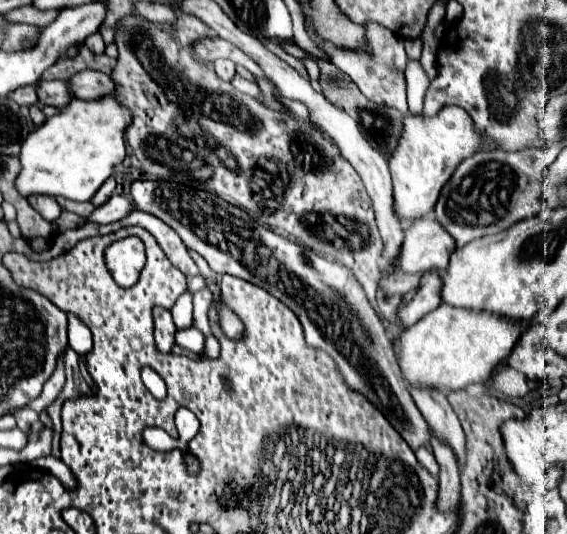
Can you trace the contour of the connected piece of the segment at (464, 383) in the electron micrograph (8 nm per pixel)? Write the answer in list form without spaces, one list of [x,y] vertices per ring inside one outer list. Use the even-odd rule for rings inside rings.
[[[442,303],[418,323],[402,331],[394,343],[398,365],[408,385],[424,385],[440,391],[466,389],[470,383],[486,383],[492,369],[510,355],[520,333],[532,321],[516,321],[490,311],[450,307]]]

